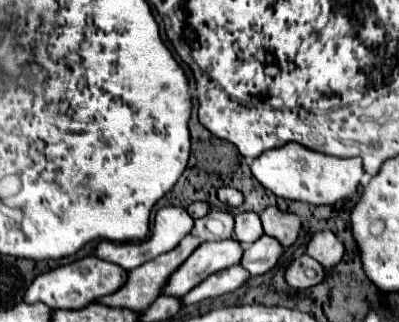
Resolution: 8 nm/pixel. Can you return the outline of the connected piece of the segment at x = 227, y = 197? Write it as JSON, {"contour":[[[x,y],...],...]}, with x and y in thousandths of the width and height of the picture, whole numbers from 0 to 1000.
{"contour":[[[571,578],[546,584],[541,609],[546,609],[546,621],[551,621],[556,634],[571,634],[571,640],[581,640],[581,646],[591,646],[591,640],[602,640],[602,634],[612,627],[607,602],[602,602],[591,584],[571,584]]]}

